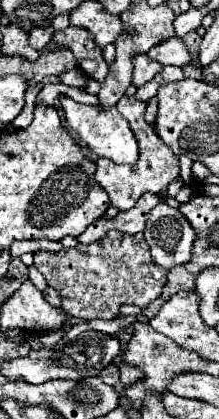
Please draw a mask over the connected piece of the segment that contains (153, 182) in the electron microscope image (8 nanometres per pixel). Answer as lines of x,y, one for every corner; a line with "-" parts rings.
123,96
117,102
117,110
121,112
123,118
127,118
127,122
131,124
131,130
135,132
137,144
139,144
139,160
133,166
117,166
115,162
107,160
107,158
99,158
97,160
97,172
95,172
95,180
109,192
111,204
119,210
129,210
137,204
137,200
141,198
141,194
145,192
153,192
159,194
163,190
167,190
167,186
179,178
179,160
177,156
165,146
165,142
151,130
151,126
145,122
145,108
147,102
141,102
133,96

